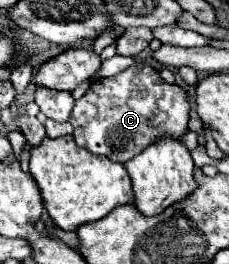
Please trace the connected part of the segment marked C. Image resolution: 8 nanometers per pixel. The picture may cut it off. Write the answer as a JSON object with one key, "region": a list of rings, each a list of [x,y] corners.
{"region":[[[139,63],[113,77],[91,83],[87,93],[75,101],[69,123],[75,129],[73,137],[79,147],[85,147],[97,155],[105,155],[117,163],[125,163],[127,159],[133,159],[139,151],[143,151],[143,147],[147,147],[147,143],[151,143],[155,135],[183,135],[189,123],[189,109],[189,95],[183,87],[179,87],[177,83],[165,83],[161,77],[157,77],[157,71],[153,67]]]}

